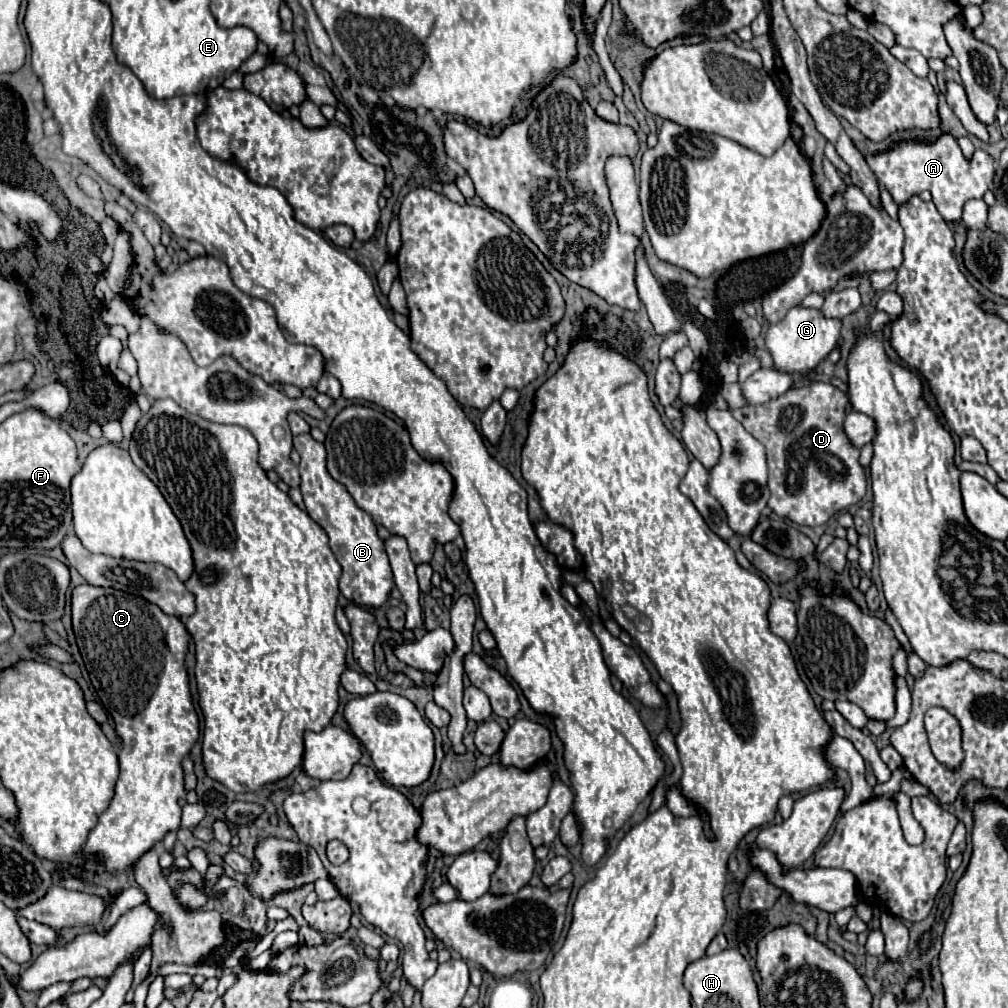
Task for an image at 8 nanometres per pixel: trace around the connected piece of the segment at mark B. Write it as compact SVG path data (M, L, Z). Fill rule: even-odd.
M310 434L294 436L294 448L300 452L300 474L302 474L302 496L310 518L322 526L330 538L330 548L342 566L340 592L352 604L360 606L382 606L394 586L392 570L384 550L384 542L378 538L376 524L368 512L358 508L344 484L334 480L326 470L326 448L316 442Z

